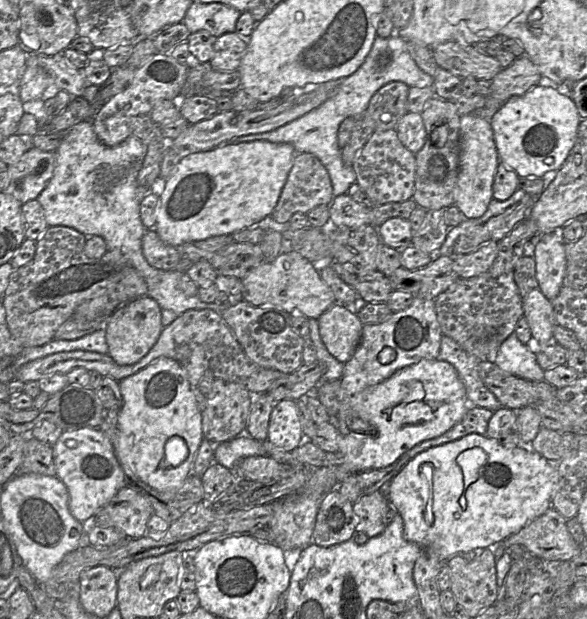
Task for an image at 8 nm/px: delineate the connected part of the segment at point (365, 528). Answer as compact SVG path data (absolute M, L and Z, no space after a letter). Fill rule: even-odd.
M381 489L358 499L353 503L353 511L358 518L356 531L365 533L369 538L380 535L386 528L386 525L384 524L384 516L387 512L387 508L388 499Z

